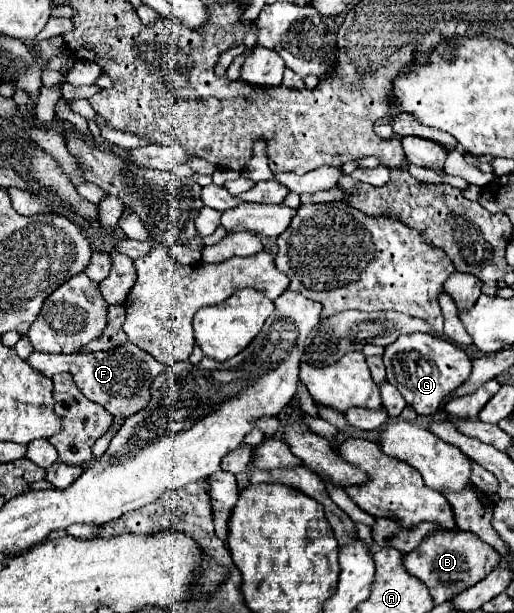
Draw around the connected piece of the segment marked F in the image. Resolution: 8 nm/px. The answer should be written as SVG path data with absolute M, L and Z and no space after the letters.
M131 342L109 352L79 352L69 356L53 356L35 350L27 358L27 364L47 378L53 378L55 374L61 372L69 372L75 378L77 388L85 394L85 398L105 406L113 416L125 416L125 418L147 406L149 386L153 378L165 370L161 362L157 362L151 354L147 354L145 350L137 348Z

